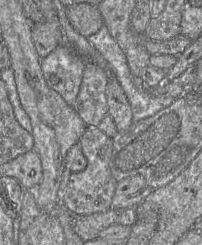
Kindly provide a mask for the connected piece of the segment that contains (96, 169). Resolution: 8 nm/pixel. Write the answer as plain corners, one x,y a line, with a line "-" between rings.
87,126
78,143
87,159
87,166
83,171
71,172
66,190
62,194
62,204
76,214
104,212
111,208
118,183
110,170
113,140
98,126

